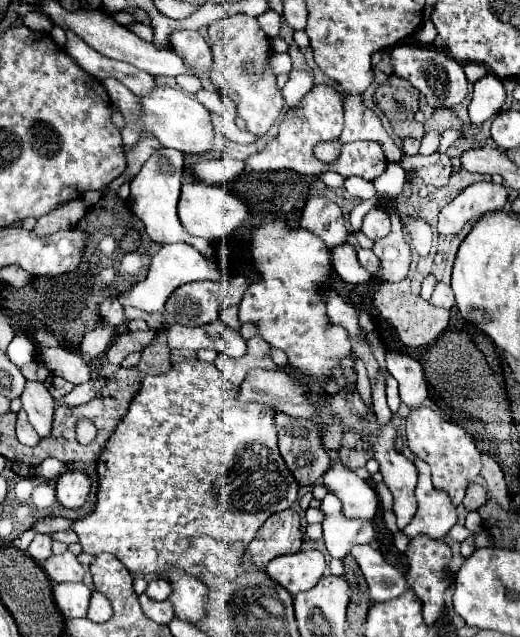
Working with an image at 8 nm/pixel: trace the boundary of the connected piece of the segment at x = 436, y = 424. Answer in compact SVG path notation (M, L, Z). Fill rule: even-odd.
M419 406L411 410L411 414L405 420L405 430L407 430L409 450L431 466L433 486L439 490L445 490L451 496L453 504L459 506L465 496L467 484L471 484L481 472L481 454L475 448L471 436L461 426L441 420L427 406Z

